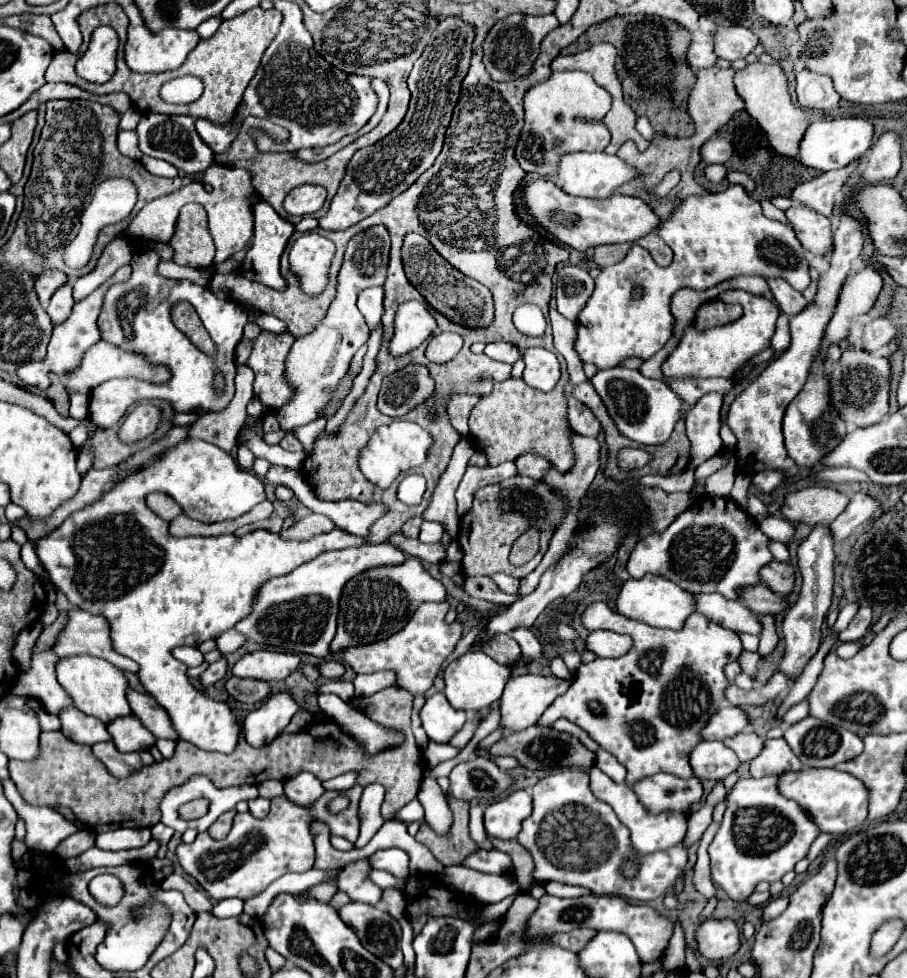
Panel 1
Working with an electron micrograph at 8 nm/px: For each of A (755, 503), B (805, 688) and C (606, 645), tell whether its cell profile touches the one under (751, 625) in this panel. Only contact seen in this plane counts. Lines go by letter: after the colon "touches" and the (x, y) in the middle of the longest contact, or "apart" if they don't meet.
A: apart
B: apart
C: apart

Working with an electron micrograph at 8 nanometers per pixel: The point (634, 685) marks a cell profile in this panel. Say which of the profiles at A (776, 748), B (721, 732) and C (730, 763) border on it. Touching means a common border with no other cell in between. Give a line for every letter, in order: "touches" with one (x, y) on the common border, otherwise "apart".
A: apart
B: touches (708, 721)
C: touches (689, 756)

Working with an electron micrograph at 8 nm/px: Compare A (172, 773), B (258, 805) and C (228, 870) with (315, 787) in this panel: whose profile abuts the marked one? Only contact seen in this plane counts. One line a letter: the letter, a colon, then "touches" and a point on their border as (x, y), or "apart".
A: touches (304, 771)
B: apart
C: touches (301, 804)

